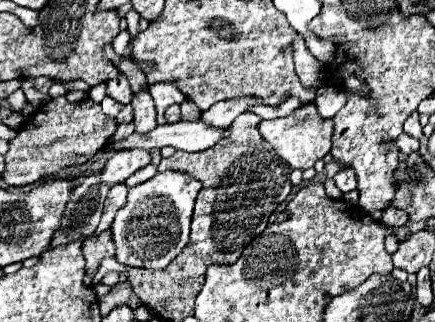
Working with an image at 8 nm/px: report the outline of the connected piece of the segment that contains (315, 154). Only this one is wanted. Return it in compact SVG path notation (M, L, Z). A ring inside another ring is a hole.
M304 103L300 105L294 113L286 117L278 117L274 121L260 121L258 129L262 137L276 149L276 153L292 167L292 169L308 169L312 167L318 159L322 159L330 147L332 147L332 133L334 133L334 123L332 119L324 119L314 103Z

